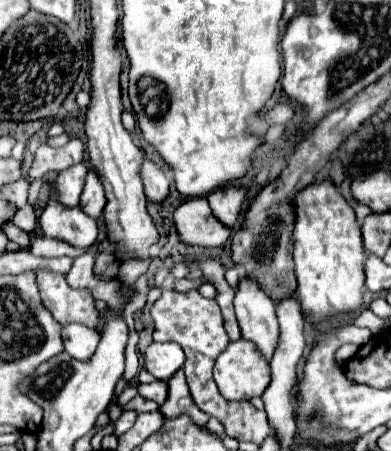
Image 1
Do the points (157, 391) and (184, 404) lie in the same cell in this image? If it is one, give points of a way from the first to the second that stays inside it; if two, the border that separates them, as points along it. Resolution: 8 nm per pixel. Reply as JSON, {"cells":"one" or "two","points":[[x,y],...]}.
{"cells":"two","points":[[160,405],[163,405],[165,403],[165,400],[168,396],[168,384],[166,383],[166,381]]}

